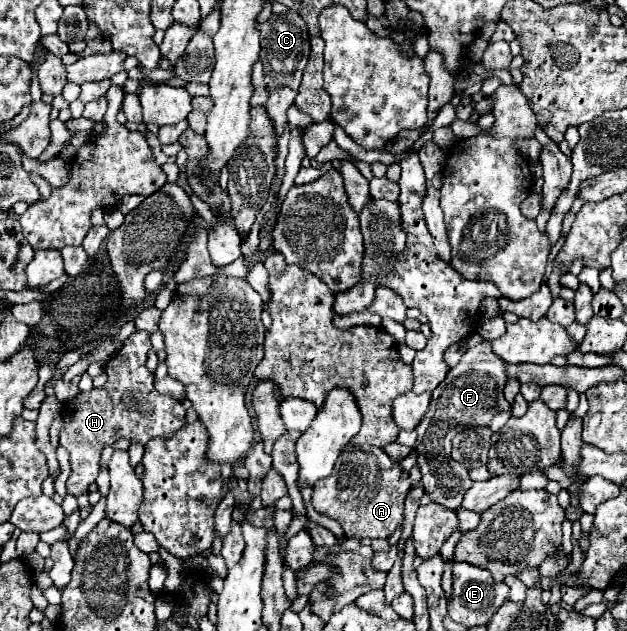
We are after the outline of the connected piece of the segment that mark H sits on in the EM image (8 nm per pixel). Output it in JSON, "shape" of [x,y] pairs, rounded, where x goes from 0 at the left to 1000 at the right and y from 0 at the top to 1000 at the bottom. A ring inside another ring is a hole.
{"shape":[[[215,523],[199,539],[196,552],[171,574],[171,609],[164,615],[148,615],[145,621],[129,621],[120,634],[100,640],[94,704],[113,719],[113,754],[107,761],[110,783],[136,783],[142,767],[152,764],[167,707],[177,707],[190,694],[206,694],[211,702],[231,707],[244,694],[273,694],[295,672],[295,647],[289,637],[254,624],[244,612],[244,593],[231,583],[238,552],[238,526]],[[203,624],[212,624],[209,647],[196,643]]]}

